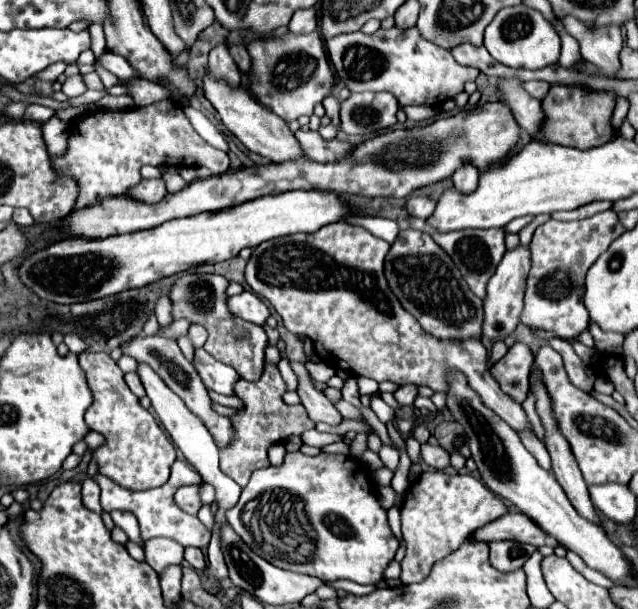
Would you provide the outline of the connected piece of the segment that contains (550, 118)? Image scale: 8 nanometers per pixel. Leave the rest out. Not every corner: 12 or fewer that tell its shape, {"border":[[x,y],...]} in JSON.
{"border":[[551,86],[537,142],[593,148],[613,138],[613,92]]}

